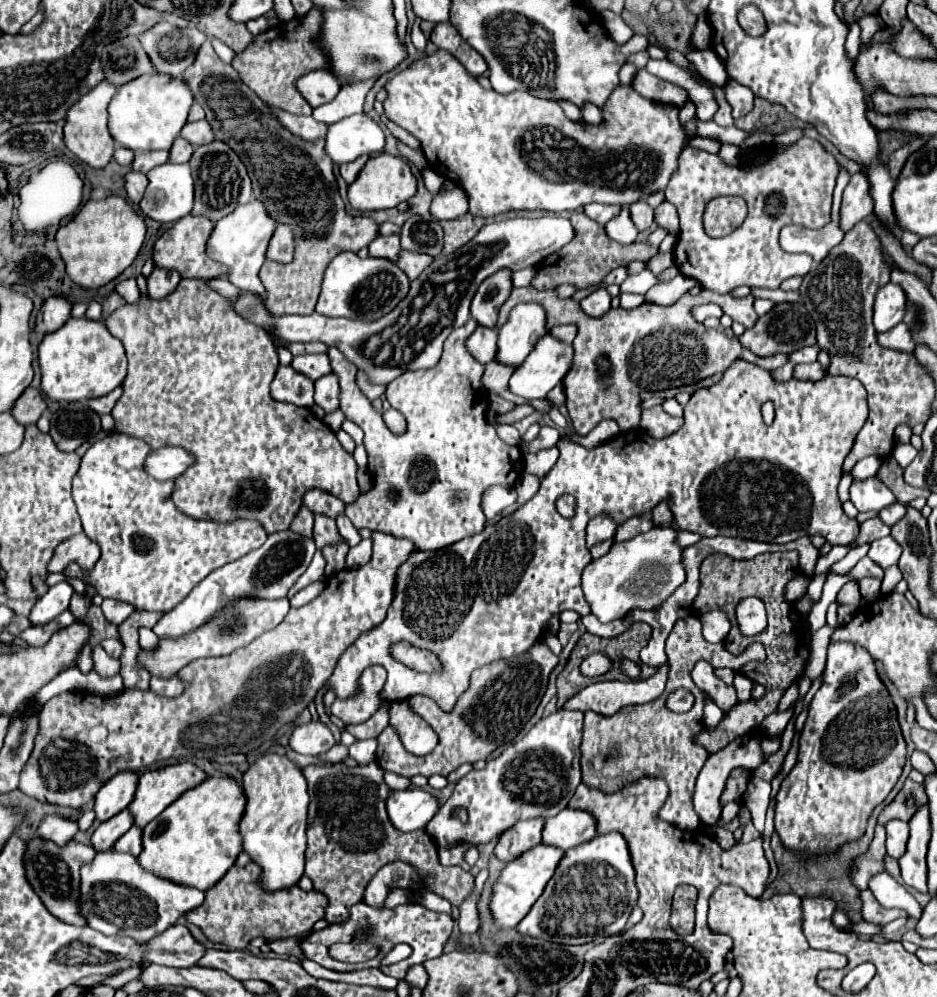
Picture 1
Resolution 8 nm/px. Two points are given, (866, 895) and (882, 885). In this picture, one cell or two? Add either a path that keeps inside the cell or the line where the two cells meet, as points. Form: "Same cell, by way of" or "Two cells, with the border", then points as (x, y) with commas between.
Two cells, with the border (868, 888), (873, 892), (873, 896), (875, 896), (881, 906), (887, 909), (902, 909), (907, 912), (908, 917)

